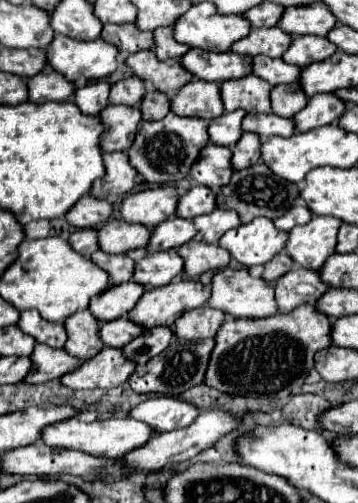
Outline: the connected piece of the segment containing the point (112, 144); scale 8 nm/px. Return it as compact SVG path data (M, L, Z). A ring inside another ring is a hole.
M111 104L101 112L101 120L107 126L101 148L105 152L129 150L135 134L139 132L139 124L143 120L139 108L135 106L117 106Z

